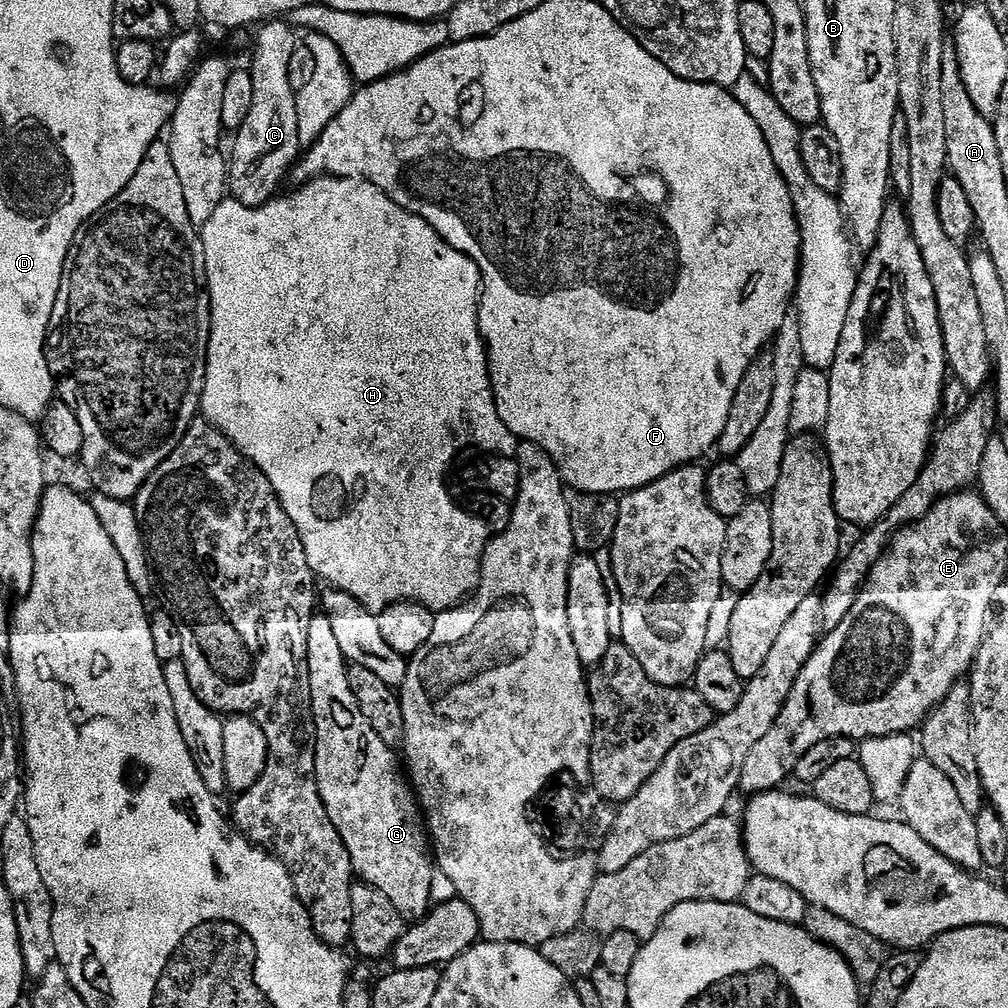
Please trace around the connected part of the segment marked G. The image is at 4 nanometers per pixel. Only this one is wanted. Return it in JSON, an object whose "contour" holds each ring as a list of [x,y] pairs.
{"contour":[[[328,614],[313,615],[310,622],[309,676],[313,694],[313,716],[317,726],[316,781],[328,806],[328,812],[331,813],[333,822],[340,827],[342,838],[350,850],[352,867],[359,875],[360,872],[364,875],[361,877],[367,883],[382,890],[382,894],[386,894],[386,898],[390,898],[390,902],[394,902],[394,906],[400,909],[401,913],[423,914],[433,903],[434,860],[430,855],[430,832],[426,827],[426,816],[418,803],[409,777],[402,771],[401,761],[399,764],[392,753],[393,745],[380,737],[380,731],[373,726],[372,719],[356,697],[345,645],[341,644]]]}

